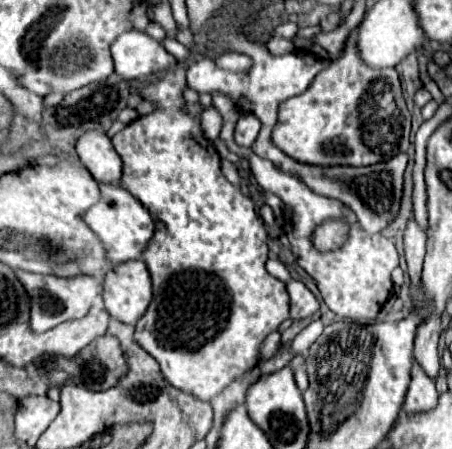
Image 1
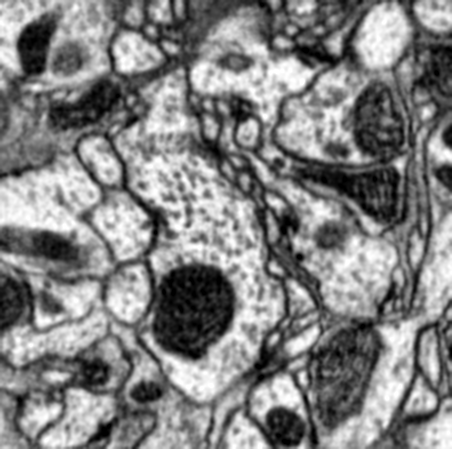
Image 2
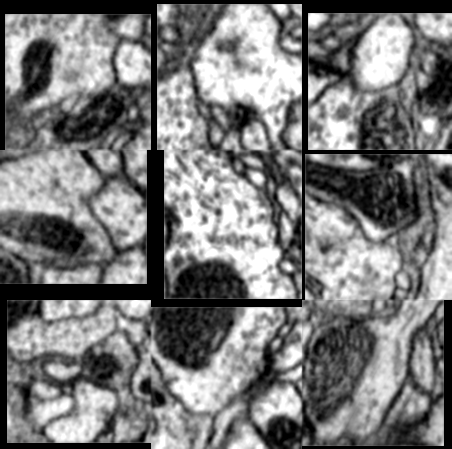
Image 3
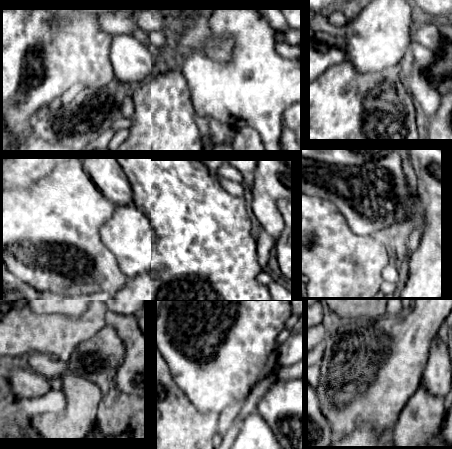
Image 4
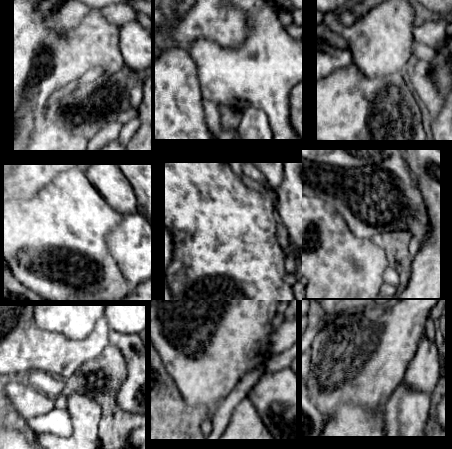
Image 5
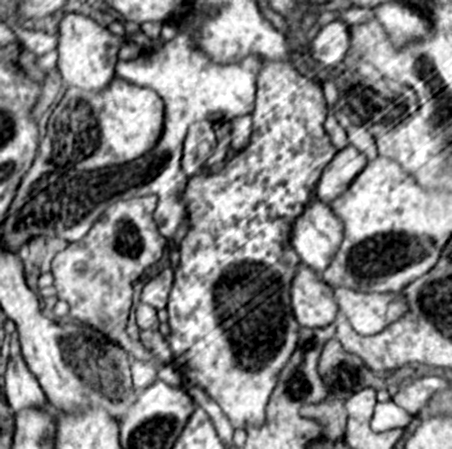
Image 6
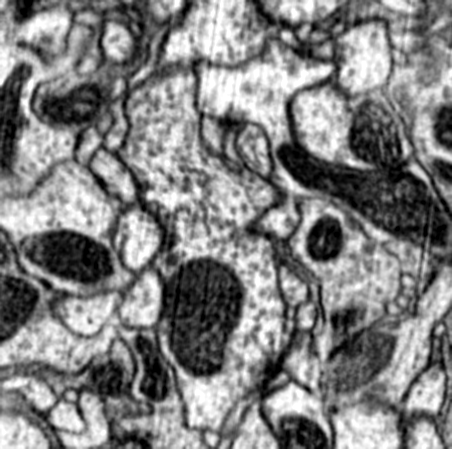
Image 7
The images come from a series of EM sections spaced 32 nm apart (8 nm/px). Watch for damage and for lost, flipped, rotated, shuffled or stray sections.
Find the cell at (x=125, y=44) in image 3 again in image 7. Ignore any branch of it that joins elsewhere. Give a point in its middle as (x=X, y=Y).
(x=118, y=42)

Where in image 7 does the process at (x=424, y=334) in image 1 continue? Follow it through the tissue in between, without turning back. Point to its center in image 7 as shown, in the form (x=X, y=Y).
(x=427, y=395)

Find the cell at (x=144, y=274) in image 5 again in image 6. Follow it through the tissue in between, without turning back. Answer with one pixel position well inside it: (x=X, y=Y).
(x=316, y=235)

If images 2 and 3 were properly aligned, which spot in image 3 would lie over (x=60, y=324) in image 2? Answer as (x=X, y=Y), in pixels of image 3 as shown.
(x=66, y=318)

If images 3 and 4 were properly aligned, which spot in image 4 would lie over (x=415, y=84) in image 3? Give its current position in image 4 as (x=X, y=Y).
(x=417, y=61)

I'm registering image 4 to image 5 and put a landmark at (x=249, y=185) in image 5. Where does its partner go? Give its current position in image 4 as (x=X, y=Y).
(x=224, y=183)

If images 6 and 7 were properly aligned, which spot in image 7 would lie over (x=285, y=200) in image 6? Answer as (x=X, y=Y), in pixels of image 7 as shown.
(x=166, y=200)

